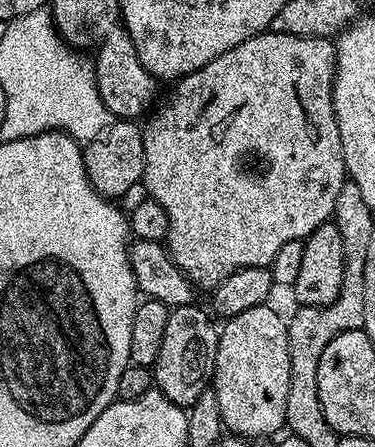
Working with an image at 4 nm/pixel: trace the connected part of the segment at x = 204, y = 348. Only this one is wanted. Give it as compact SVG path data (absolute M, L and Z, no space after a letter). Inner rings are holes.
M198 305L175 307L164 328L164 342L160 344L160 357L153 365L157 390L163 391L178 407L191 408L200 395L211 386L216 365L218 332L215 320L198 308ZM214 323L215 327L214 327Z

